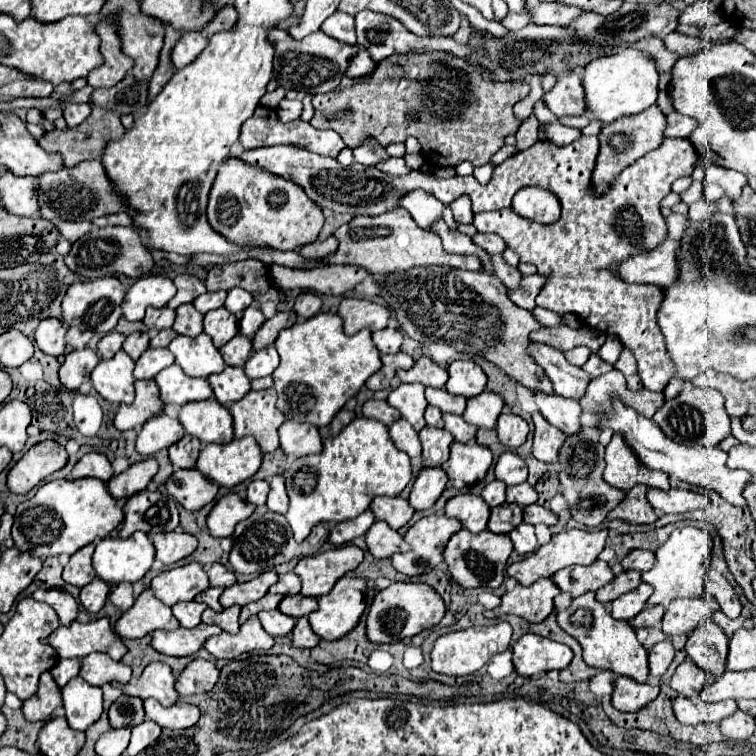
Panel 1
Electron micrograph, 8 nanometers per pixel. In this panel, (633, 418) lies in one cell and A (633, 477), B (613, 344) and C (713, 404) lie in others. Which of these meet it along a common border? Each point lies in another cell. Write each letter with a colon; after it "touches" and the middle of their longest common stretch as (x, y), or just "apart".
A: touches (638, 458)
B: apart
C: touches (677, 440)

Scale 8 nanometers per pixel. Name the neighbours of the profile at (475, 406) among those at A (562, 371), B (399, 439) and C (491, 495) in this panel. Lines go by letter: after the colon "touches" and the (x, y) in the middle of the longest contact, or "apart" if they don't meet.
A: apart
B: apart
C: apart

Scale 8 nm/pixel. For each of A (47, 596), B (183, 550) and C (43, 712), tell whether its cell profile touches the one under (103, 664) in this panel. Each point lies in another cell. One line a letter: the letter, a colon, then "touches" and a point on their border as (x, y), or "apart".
A: apart
B: apart
C: apart

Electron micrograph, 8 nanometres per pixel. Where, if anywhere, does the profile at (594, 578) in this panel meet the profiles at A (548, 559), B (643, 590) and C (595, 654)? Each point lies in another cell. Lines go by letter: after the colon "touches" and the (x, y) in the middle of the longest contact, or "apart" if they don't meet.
A: touches (572, 565)
B: apart
C: touches (584, 593)

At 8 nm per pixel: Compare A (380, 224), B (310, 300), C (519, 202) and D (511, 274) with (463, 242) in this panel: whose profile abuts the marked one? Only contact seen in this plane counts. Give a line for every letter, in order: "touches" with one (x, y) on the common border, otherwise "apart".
A: touches (455, 253)
B: apart
C: apart
D: touches (491, 265)

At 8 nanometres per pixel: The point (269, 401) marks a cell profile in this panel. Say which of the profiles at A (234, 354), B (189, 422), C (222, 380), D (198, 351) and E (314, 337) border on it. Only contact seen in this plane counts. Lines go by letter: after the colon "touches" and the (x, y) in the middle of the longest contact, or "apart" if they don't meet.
A: apart
B: touches (232, 420)
C: touches (238, 399)
D: apart
E: touches (276, 405)

